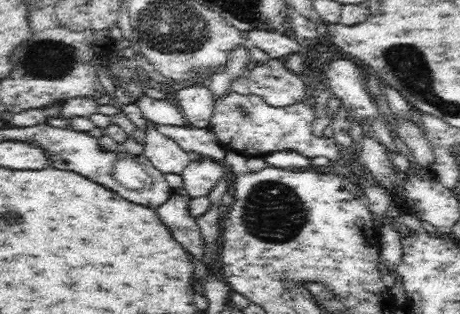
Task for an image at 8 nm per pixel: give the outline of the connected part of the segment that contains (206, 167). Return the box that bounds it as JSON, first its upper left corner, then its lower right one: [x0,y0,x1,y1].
[181,157,225,198]

